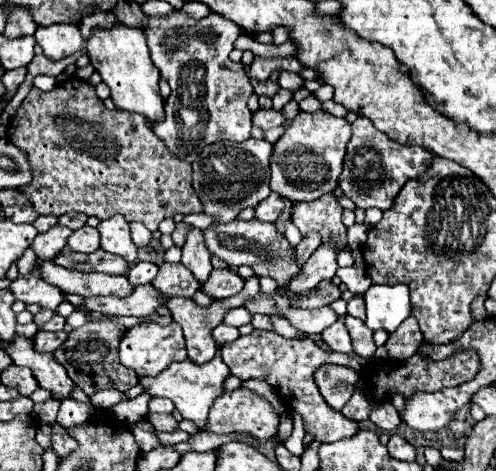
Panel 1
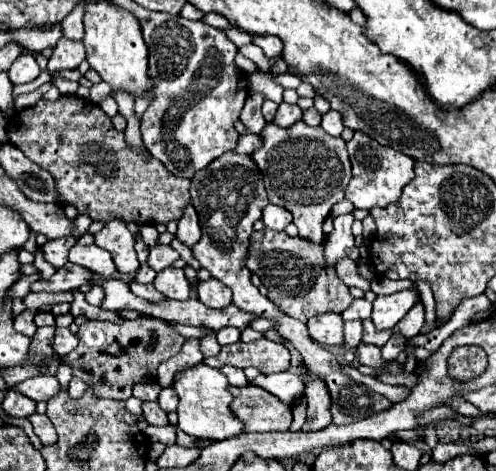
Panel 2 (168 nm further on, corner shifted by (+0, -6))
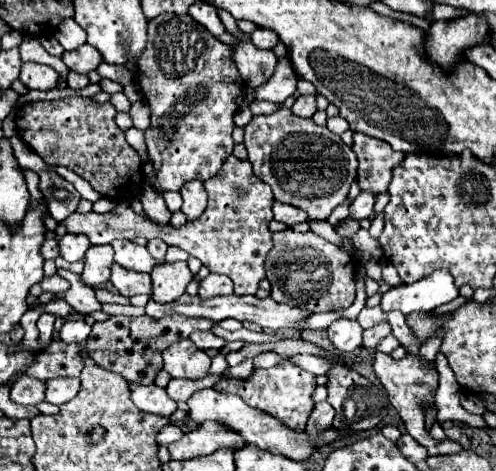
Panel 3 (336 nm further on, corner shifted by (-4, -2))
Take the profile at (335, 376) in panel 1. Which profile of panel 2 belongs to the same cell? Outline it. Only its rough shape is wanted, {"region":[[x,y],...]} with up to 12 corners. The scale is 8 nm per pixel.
{"region":[[304,366],[308,416],[304,432],[332,424],[330,394]]}

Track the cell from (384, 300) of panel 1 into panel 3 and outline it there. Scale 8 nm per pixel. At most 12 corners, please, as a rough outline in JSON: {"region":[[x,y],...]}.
{"region":[[436,270],[384,292],[384,312],[434,310],[456,296],[454,278]]}

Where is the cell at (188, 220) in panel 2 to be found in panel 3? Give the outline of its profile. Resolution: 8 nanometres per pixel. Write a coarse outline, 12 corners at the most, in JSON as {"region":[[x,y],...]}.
{"region":[[186,182],[180,190],[188,220],[202,216],[206,194],[202,182]]}

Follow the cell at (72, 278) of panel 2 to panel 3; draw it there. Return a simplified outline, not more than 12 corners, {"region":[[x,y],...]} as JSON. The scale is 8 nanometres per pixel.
{"region":[[62,276],[42,278],[34,284],[30,294],[40,292],[64,292],[68,288]]}

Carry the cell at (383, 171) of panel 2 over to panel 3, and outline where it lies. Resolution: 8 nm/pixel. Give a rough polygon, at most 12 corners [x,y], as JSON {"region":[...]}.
{"region":[[354,134],[360,190],[384,194],[406,154]]}

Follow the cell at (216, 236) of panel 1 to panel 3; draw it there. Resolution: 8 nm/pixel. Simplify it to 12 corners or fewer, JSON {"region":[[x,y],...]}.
{"region":[[292,228],[266,254],[270,296],[308,312],[346,310],[356,260]]}

